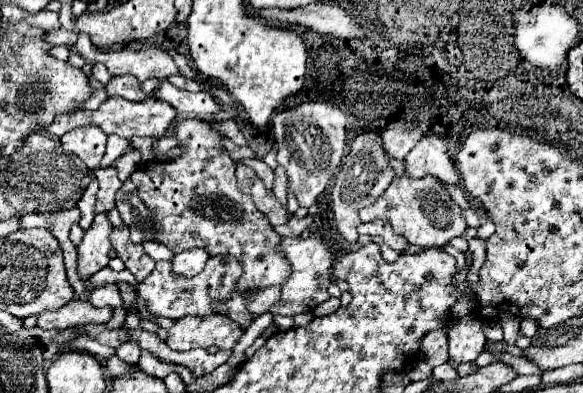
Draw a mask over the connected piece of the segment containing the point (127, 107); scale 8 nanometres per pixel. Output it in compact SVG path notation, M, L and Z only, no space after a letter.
M111 97L99 109L95 109L95 111L61 113L59 117L55 117L55 121L49 127L45 127L45 133L55 135L55 137L61 137L63 133L73 131L77 127L95 125L95 127L99 127L107 135L119 135L119 137L125 137L125 139L133 139L135 135L137 137L153 137L153 139L159 139L159 137L163 137L171 129L171 125L175 123L175 117L177 117L177 111L171 105L167 105L165 101L147 99L147 101L133 103L133 101L125 101L121 97Z

